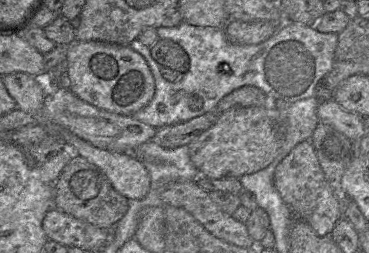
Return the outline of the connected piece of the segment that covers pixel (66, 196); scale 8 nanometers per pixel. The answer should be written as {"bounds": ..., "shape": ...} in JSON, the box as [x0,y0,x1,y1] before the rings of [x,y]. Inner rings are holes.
{"bounds":[53,153,128,230],"shape":[[[73,153],[53,185],[53,207],[100,228],[112,230],[128,209],[128,199],[114,189],[104,172],[78,154]]]}

